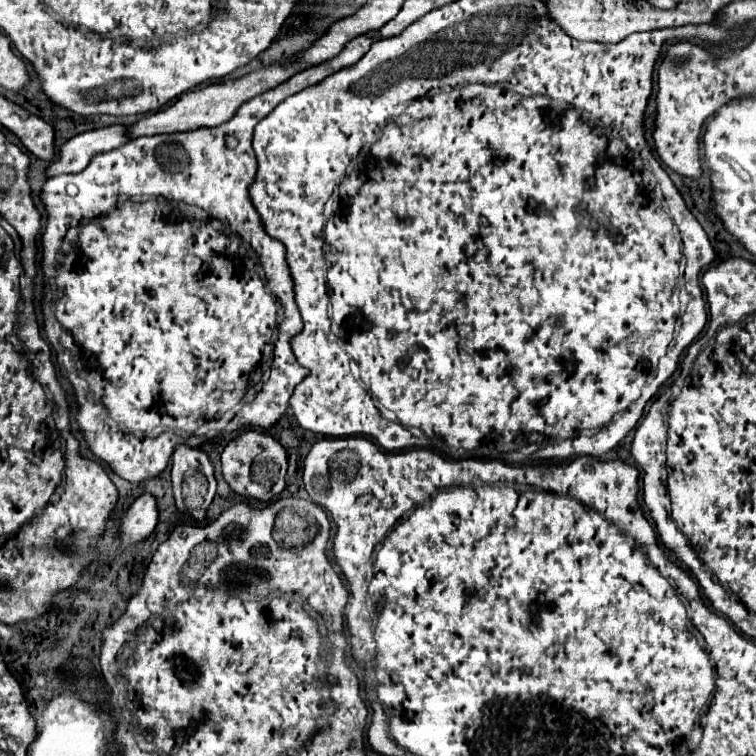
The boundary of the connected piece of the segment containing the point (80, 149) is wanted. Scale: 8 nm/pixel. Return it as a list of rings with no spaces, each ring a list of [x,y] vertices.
[[[108,126],[70,138],[60,146],[58,156],[46,168],[46,178],[82,172],[94,154],[124,146],[126,142],[122,142],[122,130],[126,130],[126,126]]]

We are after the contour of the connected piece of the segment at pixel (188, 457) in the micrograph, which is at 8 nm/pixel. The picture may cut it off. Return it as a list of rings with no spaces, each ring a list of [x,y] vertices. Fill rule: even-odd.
[[[182,444],[176,448],[176,452],[172,456],[172,490],[174,490],[174,498],[176,498],[176,508],[182,514],[186,514],[186,506],[184,506],[184,498],[182,498],[182,480],[188,470],[198,470],[206,478],[208,476],[212,478],[212,474],[214,474],[212,464],[202,450]]]

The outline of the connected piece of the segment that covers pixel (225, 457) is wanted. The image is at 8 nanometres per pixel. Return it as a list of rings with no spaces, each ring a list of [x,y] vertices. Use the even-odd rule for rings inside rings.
[[[248,430],[232,440],[222,452],[222,478],[226,484],[242,498],[252,498],[256,502],[272,502],[284,490],[284,478],[288,468],[286,450],[270,434]]]

